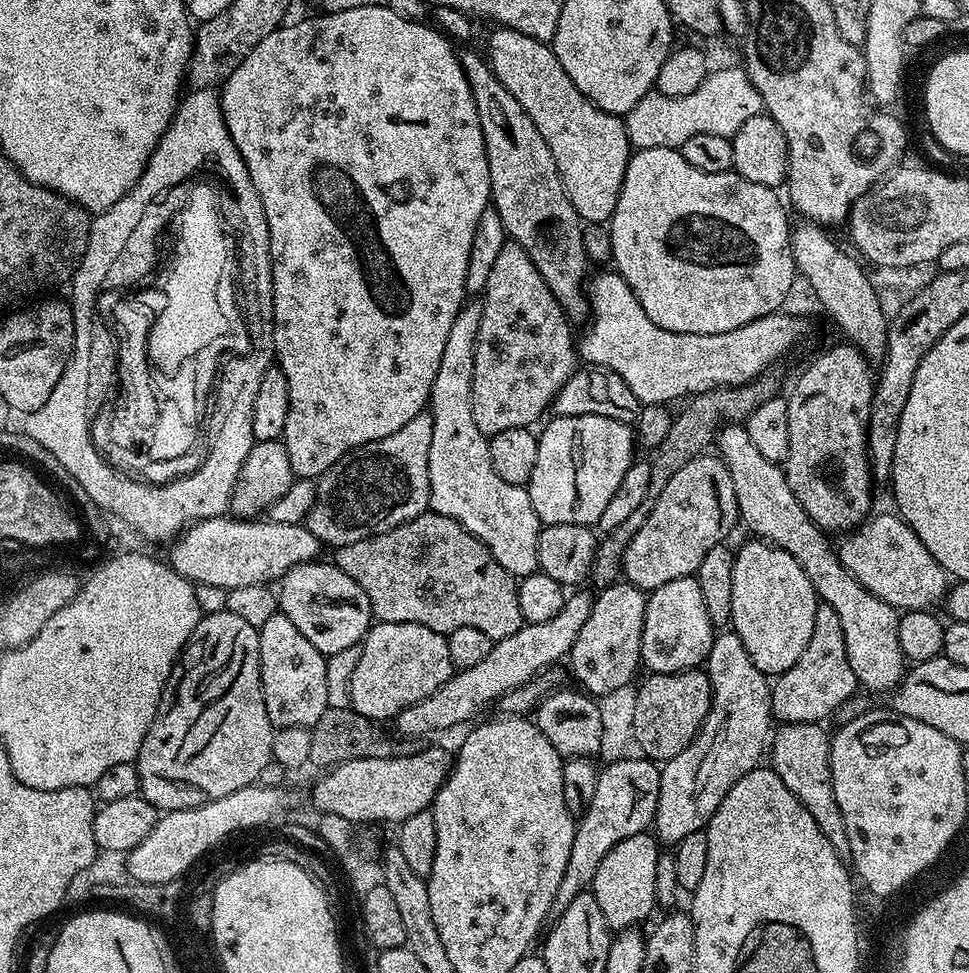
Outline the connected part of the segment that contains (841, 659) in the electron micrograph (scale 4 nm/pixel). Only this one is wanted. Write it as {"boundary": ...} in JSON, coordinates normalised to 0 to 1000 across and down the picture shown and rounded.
{"boundary":[[[847,620],[840,631],[840,652],[836,652],[836,660],[832,660],[832,668],[828,668],[828,676],[815,684],[806,695],[800,696],[797,703],[797,734],[805,744],[841,744],[850,742],[854,735],[866,733],[874,719],[884,714],[885,704],[881,689],[877,689],[877,676],[873,676],[873,660],[869,656],[869,639],[865,639],[865,631],[852,620]]]}

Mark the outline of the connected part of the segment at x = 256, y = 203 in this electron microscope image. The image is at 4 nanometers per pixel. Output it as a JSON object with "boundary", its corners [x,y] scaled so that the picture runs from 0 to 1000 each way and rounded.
{"boundary":[[[249,161],[237,162],[233,166],[244,166],[233,169],[233,173],[245,203],[250,210],[254,210],[254,236],[258,236],[258,249],[252,256],[251,296],[256,312],[256,333],[260,333],[260,346],[264,349],[264,366],[253,374],[235,378],[235,382],[231,382],[231,395],[227,395],[227,411],[217,421],[216,428],[219,429],[215,432],[215,466],[209,469],[209,464],[198,465],[198,492],[170,503],[139,498],[111,482],[108,476],[103,476],[101,462],[95,456],[95,436],[112,414],[122,391],[122,354],[117,341],[101,324],[103,300],[108,299],[106,291],[109,281],[117,272],[116,263],[111,263],[111,238],[118,236],[118,218],[114,217],[118,216],[118,212],[94,223],[91,252],[72,289],[72,311],[76,327],[74,369],[64,388],[60,388],[60,397],[56,397],[52,409],[47,409],[40,421],[24,429],[23,443],[52,462],[107,527],[120,530],[151,554],[161,557],[176,556],[201,536],[230,531],[238,523],[246,483],[250,483],[254,467],[258,467],[260,457],[264,455],[262,412],[266,409],[266,396],[270,393],[270,384],[275,384],[275,380],[283,374],[283,294],[275,216],[270,216],[270,203],[266,203],[266,195],[262,195],[258,179],[248,175],[250,171],[254,171],[254,166],[250,166]]]}

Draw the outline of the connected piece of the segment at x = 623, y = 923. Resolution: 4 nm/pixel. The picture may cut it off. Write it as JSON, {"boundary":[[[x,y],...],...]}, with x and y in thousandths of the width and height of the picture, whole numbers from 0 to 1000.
{"boundary":[[[659,855],[650,861],[642,861],[642,865],[638,865],[621,886],[617,886],[609,915],[613,923],[617,923],[617,931],[621,931],[628,955],[643,956],[659,951],[659,946],[667,945],[673,933],[678,932],[675,894],[679,891],[682,875],[676,858]]]}

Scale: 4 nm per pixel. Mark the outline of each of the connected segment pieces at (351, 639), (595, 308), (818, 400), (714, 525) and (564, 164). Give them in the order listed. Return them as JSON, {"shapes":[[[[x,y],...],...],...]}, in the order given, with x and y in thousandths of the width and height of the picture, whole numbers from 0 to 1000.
{"shapes":[[[[321,578],[308,580],[288,597],[289,621],[288,628],[293,630],[316,656],[320,656],[320,664],[324,664],[335,676],[344,676],[358,666],[366,667],[376,657],[381,645],[386,640],[382,615],[346,579],[330,580]]],[[[628,277],[620,284],[613,283],[606,297],[607,309],[610,312],[609,332],[606,334],[607,342],[598,346],[596,362],[603,366],[608,375],[628,378],[654,401],[662,416],[683,415],[692,416],[692,411],[705,412],[722,403],[735,402],[741,398],[762,398],[772,394],[789,380],[798,377],[800,370],[805,370],[830,344],[834,341],[834,333],[826,325],[816,325],[813,319],[796,321],[794,325],[782,327],[770,335],[762,335],[762,339],[753,339],[745,343],[712,343],[711,341],[692,341],[679,335],[663,319],[663,310],[650,298],[650,294],[643,288],[639,280]]],[[[866,351],[860,358],[854,358],[826,387],[821,391],[821,400],[818,401],[817,407],[812,408],[813,429],[815,430],[815,467],[809,474],[807,480],[809,489],[813,492],[815,504],[819,504],[819,512],[832,524],[832,528],[847,543],[851,548],[867,547],[874,548],[880,543],[886,543],[893,534],[896,533],[900,522],[900,502],[902,494],[900,491],[900,479],[896,472],[896,431],[898,430],[898,413],[900,412],[900,400],[902,398],[902,382],[899,382],[897,371],[891,362],[881,354]]],[[[725,467],[709,475],[700,487],[691,491],[683,508],[671,524],[671,532],[663,536],[658,549],[650,557],[643,575],[642,592],[656,604],[672,606],[679,602],[687,602],[687,598],[696,598],[696,594],[704,594],[717,590],[724,573],[729,573],[737,561],[748,558],[755,547],[755,542],[762,539],[764,525],[757,508],[757,491],[753,491],[753,483],[748,479],[742,468]]],[[[519,27],[509,30],[504,37],[502,52],[509,76],[543,113],[555,137],[568,150],[580,191],[592,216],[600,227],[611,232],[631,227],[642,195],[648,162],[654,155],[648,146],[645,124],[605,102],[592,84],[588,84],[588,76],[580,72],[580,64],[576,64],[562,42]]]]}

